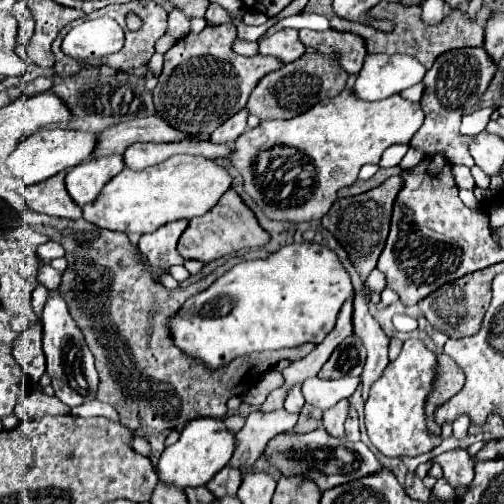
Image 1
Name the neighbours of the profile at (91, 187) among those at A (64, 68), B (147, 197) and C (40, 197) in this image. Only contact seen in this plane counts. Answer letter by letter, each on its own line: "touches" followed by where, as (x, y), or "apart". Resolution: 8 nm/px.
A: apart
B: touches (103, 186)
C: touches (69, 192)

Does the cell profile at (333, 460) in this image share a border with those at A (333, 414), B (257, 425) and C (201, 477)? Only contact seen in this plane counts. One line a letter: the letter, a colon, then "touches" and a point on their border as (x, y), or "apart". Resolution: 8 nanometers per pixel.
A: touches (331, 434)
B: touches (271, 439)
C: apart

